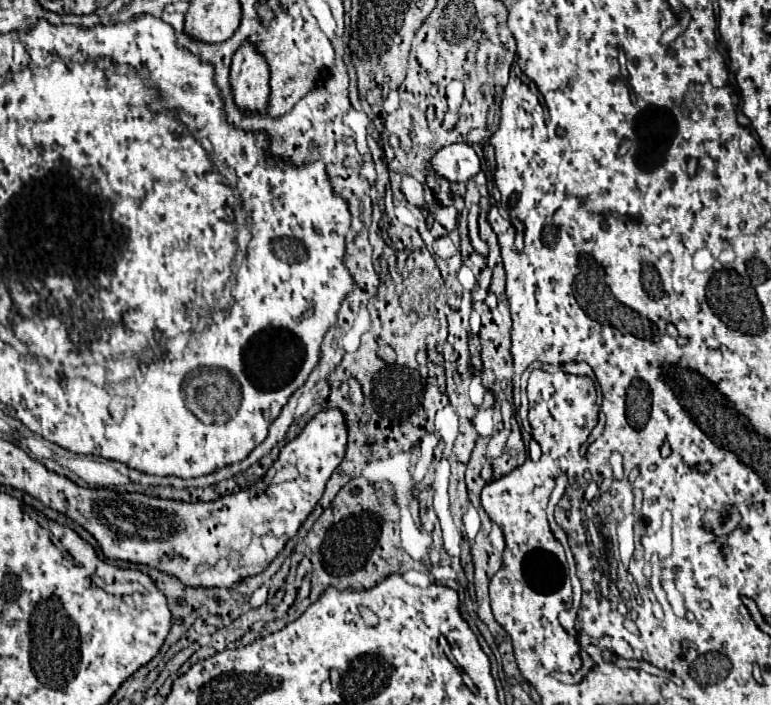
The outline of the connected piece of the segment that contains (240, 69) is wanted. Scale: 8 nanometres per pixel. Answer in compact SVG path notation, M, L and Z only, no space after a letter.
M245 41L233 55L231 89L237 105L245 113L259 113L267 107L269 65L251 41Z

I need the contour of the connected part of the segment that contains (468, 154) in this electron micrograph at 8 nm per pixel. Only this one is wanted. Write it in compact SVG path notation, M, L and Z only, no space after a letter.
M453 143L437 151L433 157L433 169L437 175L449 181L467 181L479 173L479 157L467 143Z

